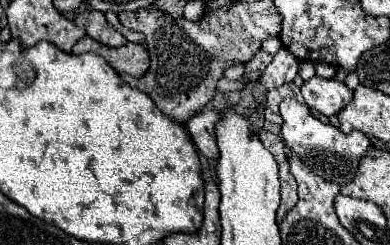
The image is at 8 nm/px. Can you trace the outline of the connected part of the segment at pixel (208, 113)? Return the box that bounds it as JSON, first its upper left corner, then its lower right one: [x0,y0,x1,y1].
[187,109,221,159]

